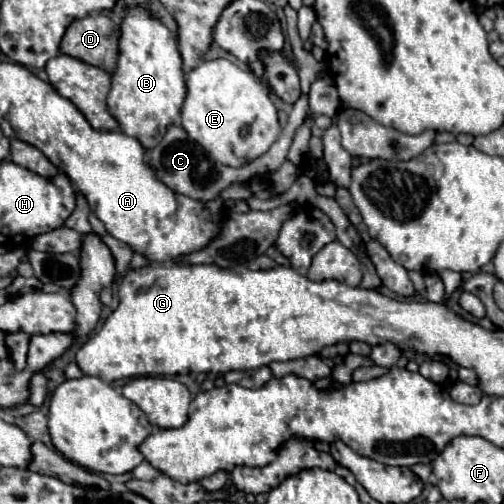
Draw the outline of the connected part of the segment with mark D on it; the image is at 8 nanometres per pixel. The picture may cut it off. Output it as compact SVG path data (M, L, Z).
M104 14L74 20L62 38L60 52L86 64L114 72L118 56L118 26Z

